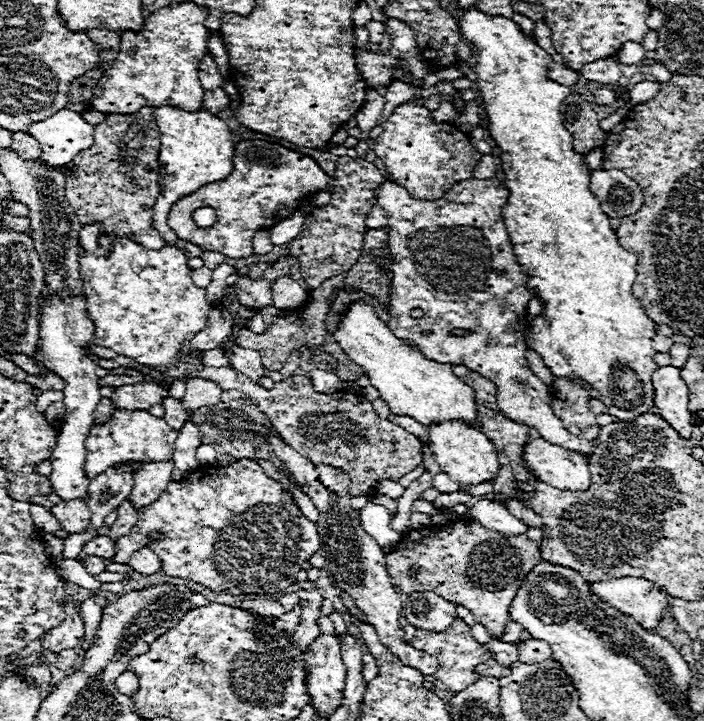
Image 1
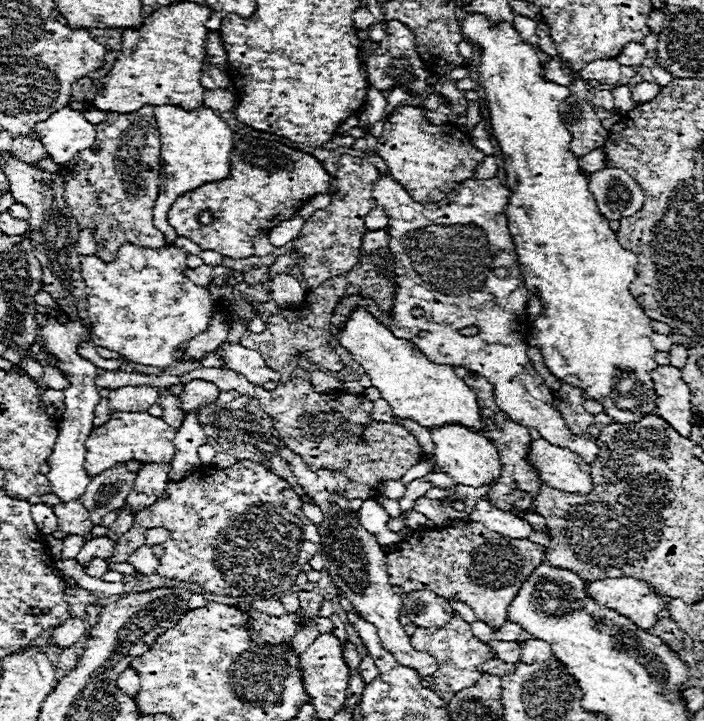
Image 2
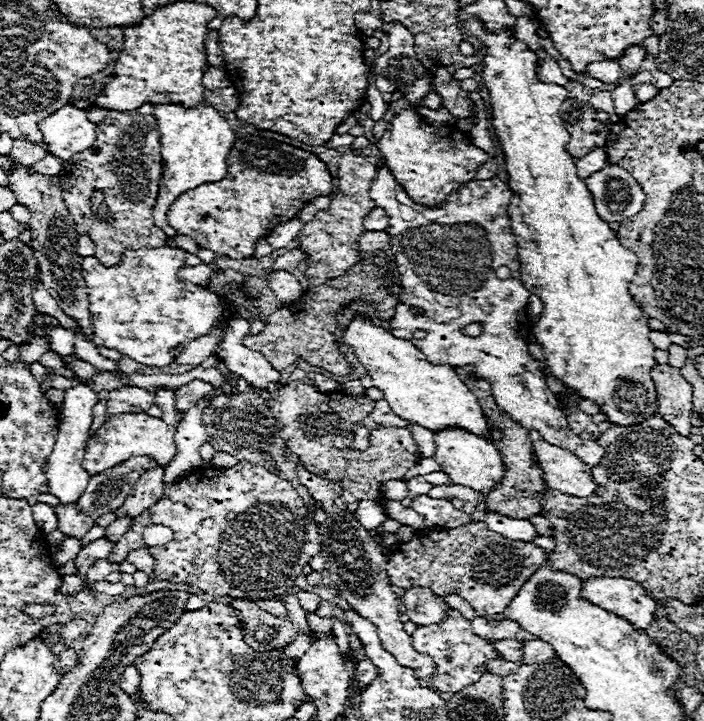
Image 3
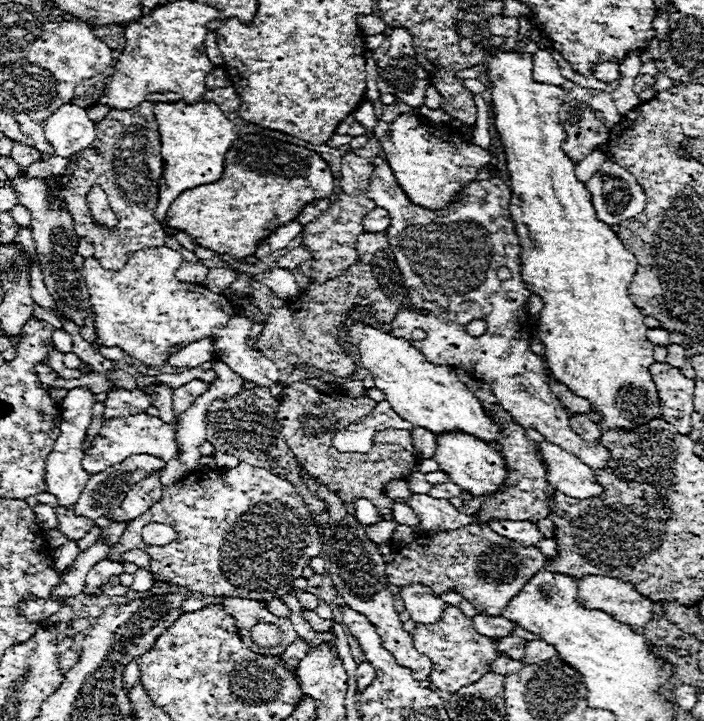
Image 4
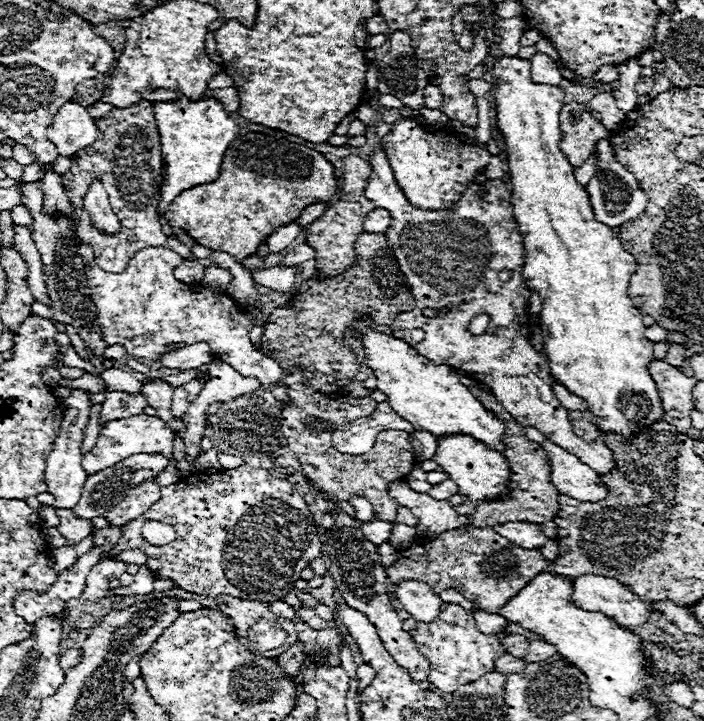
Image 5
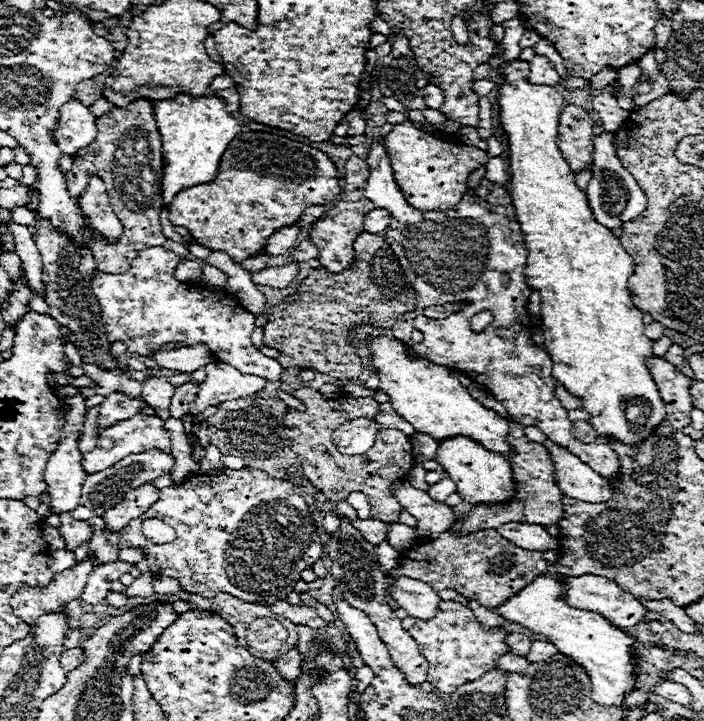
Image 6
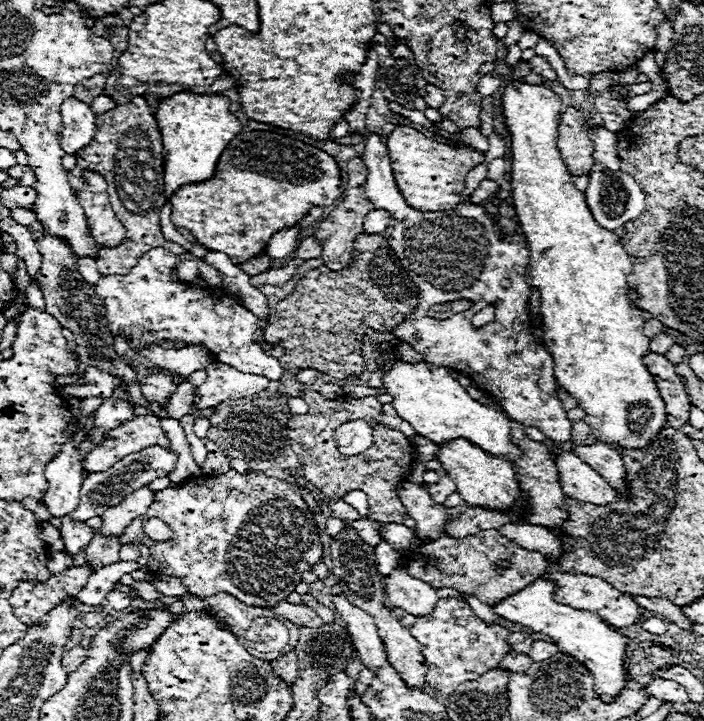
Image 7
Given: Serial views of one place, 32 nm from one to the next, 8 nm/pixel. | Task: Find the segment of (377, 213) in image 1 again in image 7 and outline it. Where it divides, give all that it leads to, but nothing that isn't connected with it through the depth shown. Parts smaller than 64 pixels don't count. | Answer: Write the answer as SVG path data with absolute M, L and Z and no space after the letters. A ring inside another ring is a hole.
M370 210L364 218L364 232L368 234L380 234L388 228L390 214L386 210Z

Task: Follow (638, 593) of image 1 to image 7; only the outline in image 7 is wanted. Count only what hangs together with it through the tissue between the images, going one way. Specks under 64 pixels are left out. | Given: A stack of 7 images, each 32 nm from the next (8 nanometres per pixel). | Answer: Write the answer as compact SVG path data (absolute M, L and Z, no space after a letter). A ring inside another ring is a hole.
M546 572L548 578L556 578L558 584L558 592L556 592L556 600L564 602L568 606L574 606L578 610L588 610L588 612L596 612L600 614L608 624L616 626L616 628L624 628L624 626L632 626L636 622L642 620L642 608L634 602L634 598L630 594L624 594L620 590L616 590L612 584L608 584L606 580L598 578L598 576L586 576L586 574L560 574L560 572Z

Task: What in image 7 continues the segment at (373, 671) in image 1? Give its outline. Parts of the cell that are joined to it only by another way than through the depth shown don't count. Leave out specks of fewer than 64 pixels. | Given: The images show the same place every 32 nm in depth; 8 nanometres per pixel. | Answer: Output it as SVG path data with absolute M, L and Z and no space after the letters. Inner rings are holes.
M362 668L362 670L360 670L360 674L358 674L358 678L356 678L356 688L354 688L354 692L356 692L356 694L364 694L364 692L366 692L366 688L370 686L372 678L374 678L372 670Z

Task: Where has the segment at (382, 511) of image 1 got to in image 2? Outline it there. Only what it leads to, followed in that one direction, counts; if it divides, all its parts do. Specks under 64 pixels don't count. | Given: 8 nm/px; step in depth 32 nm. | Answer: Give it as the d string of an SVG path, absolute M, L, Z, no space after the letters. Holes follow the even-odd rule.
M366 500L362 504L362 508L358 510L358 520L360 520L362 528L368 530L376 538L376 542L386 550L394 548L402 540L398 532L392 532L388 528L388 520L390 520L388 512L374 500Z

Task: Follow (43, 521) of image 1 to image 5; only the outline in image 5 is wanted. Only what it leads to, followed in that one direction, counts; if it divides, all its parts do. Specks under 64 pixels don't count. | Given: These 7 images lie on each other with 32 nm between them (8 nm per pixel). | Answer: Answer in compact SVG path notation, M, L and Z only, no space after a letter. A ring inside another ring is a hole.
M45 506L39 511L39 520L41 528L58 527L60 523L55 509L51 506Z

